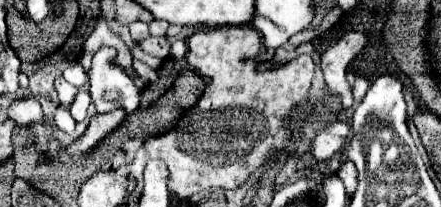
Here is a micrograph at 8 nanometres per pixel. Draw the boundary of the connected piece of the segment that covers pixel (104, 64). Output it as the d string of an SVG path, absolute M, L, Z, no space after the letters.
M103 47L93 55L89 73L89 95L97 113L109 113L113 109L125 109L133 113L141 105L141 89L137 89L127 73L113 61L117 51Z

